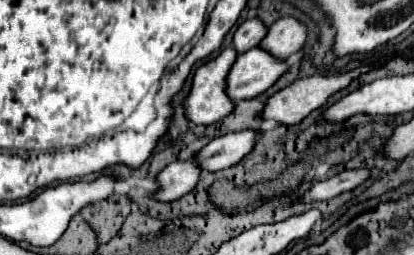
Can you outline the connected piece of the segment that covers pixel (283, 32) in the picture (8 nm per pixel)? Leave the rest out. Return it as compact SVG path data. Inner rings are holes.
M283 17L267 29L267 35L259 43L259 49L271 53L279 61L285 61L297 51L301 51L303 43L305 43L305 25L301 25L293 17Z

